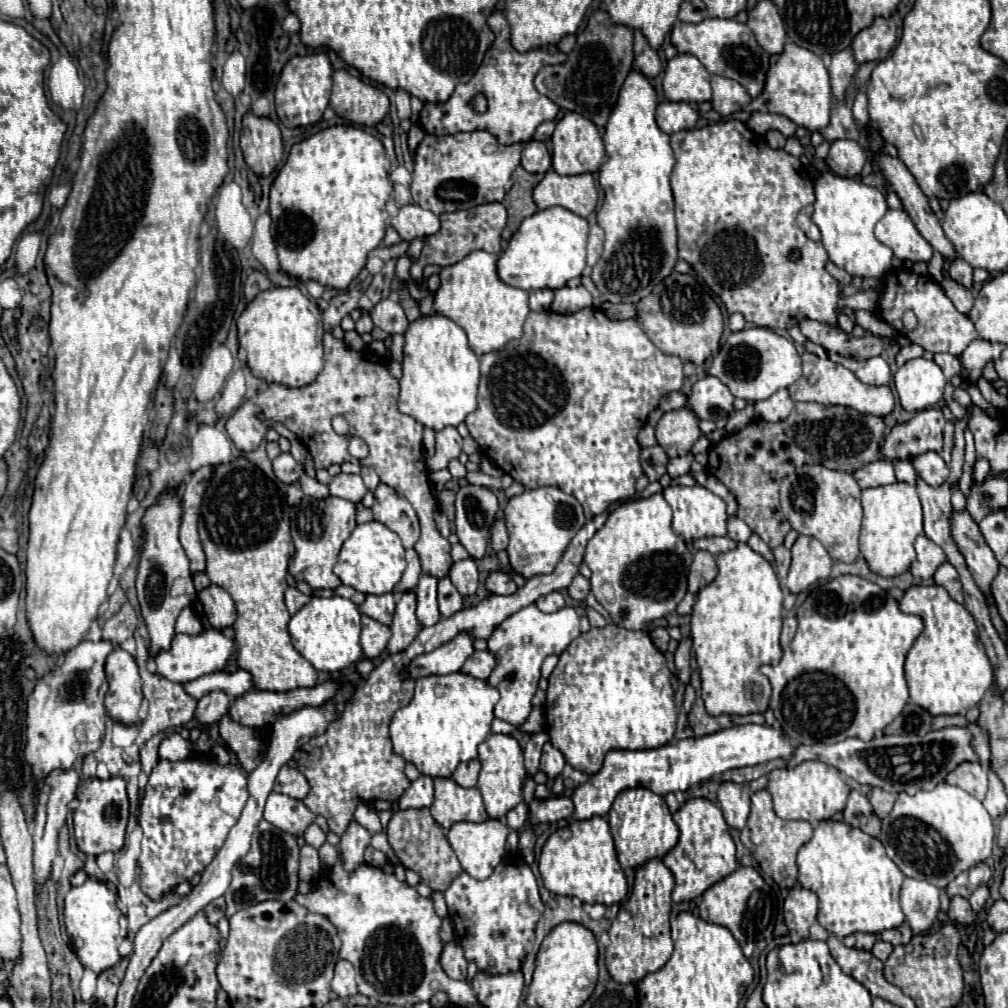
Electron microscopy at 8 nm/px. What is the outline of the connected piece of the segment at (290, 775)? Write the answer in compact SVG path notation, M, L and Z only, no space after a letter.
M285 764L279 770L279 776L275 780L275 788L273 790L279 792L279 794L287 794L291 798L303 800L303 796L307 796L307 792L309 792L309 784L307 784L307 778L297 768Z

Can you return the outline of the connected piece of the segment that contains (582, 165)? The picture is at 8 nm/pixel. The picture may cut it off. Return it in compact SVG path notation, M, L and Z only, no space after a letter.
M567 112L559 122L551 136L553 142L553 170L557 174L583 174L583 172L597 172L601 164L607 160L605 144L601 138L599 128L585 116L577 112Z

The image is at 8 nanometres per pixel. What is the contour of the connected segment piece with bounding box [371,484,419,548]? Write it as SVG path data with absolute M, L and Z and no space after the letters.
M379 484L373 496L375 504L371 510L375 520L397 532L405 548L413 548L419 540L419 520L413 506L387 484Z

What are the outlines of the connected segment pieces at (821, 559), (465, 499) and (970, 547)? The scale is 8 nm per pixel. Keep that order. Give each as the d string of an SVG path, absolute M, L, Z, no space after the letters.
M801 534L791 548L791 554L793 554L793 562L791 562L785 586L793 594L803 592L815 580L829 578L833 560L827 548L817 538Z
M463 484L455 492L455 528L471 558L483 558L497 510L497 496L485 486Z
M953 510L949 518L949 528L951 528L951 538L957 544L959 552L963 554L971 576L985 594L987 602L993 602L989 586L997 574L999 562L995 560L993 550L987 546L977 522L971 518L969 512Z

